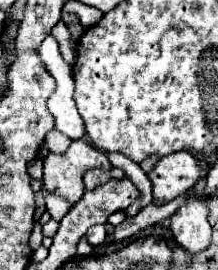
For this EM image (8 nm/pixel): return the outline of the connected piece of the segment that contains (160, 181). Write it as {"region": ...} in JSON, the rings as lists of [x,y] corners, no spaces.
{"region":[[[177,151],[161,157],[147,175],[153,183],[153,199],[167,203],[193,187],[193,181],[201,177],[201,163],[191,153]]]}

